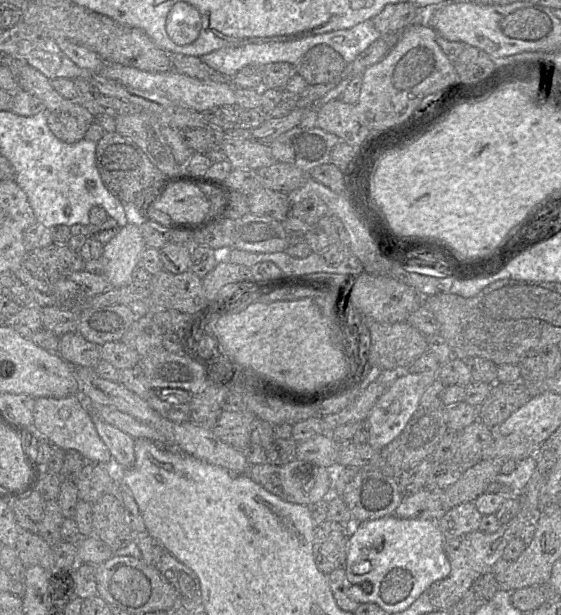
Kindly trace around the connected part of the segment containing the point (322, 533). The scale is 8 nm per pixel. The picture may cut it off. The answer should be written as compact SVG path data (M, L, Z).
M326 520L315 526L313 557L318 570L329 575L344 568L352 526Z

